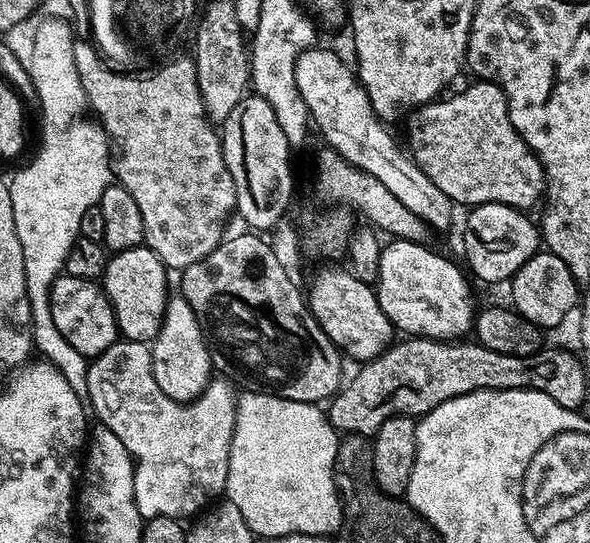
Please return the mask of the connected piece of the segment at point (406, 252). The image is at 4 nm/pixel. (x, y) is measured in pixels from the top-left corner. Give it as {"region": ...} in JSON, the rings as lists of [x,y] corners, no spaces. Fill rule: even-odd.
{"region":[[[396,238],[388,243],[380,253],[377,294],[392,328],[399,330],[400,327],[411,337],[462,340],[466,336],[463,334],[472,330],[477,314],[477,306],[471,300],[471,287],[467,284],[468,276],[459,272],[457,264],[430,251],[423,243]]]}

